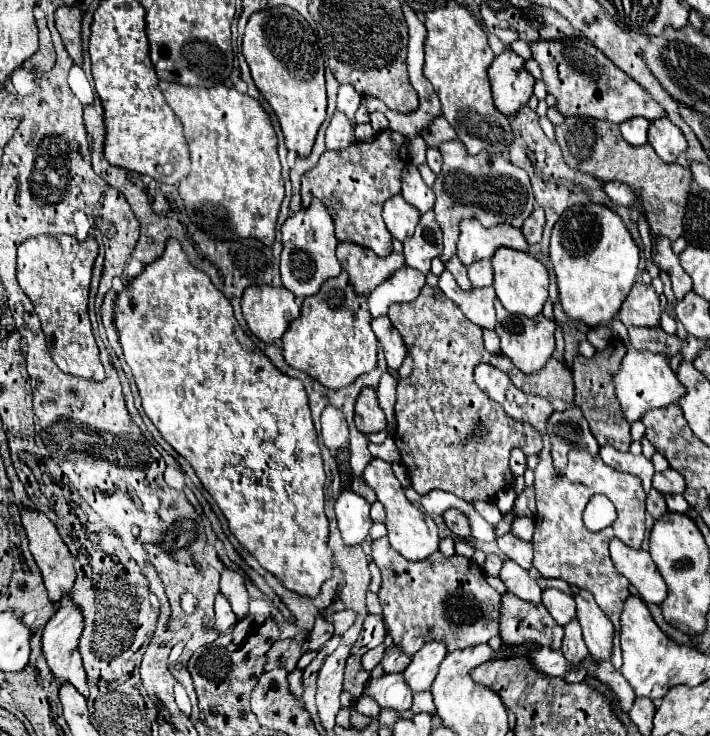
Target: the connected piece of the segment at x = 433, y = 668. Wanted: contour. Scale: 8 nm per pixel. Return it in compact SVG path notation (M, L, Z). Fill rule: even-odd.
M428 642L422 650L412 656L410 666L404 670L404 678L412 692L430 690L432 680L436 678L438 666L446 656L446 646L440 642Z

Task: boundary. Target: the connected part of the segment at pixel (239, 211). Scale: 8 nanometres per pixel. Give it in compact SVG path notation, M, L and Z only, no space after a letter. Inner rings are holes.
M160 82L160 88L164 100L184 124L186 142L192 156L192 170L178 188L186 204L188 218L214 240L256 238L262 244L272 246L278 210L284 200L284 180L280 174L280 160L276 152L276 132L260 102L222 84L212 88L192 88L174 82Z

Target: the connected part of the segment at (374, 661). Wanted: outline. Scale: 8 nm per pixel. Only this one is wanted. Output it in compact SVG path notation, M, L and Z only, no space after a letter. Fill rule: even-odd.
M382 644L376 646L376 648L372 648L372 650L368 650L368 652L362 656L362 668L364 668L366 672L372 672L372 670L380 664L382 656L384 656L384 646L382 646Z

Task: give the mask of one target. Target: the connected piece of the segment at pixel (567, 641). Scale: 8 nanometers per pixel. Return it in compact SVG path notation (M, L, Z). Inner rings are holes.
M572 620L570 624L564 626L564 642L562 642L562 652L570 664L580 664L588 656L588 648L582 638L582 628L578 620Z

